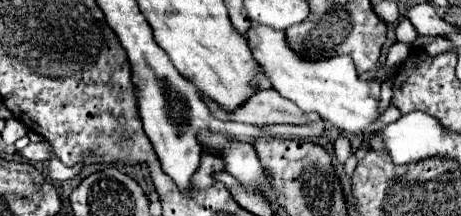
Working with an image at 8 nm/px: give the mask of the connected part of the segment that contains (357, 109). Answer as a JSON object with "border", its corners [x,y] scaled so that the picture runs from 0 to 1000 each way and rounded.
{"border":[[[544,120],[536,194],[549,269],[570,315],[588,398],[618,454],[636,463],[657,519],[688,519],[701,556],[735,583],[761,620],[787,620],[792,593],[822,546],[818,481],[826,389],[813,370],[779,370],[761,259],[722,259],[705,278],[666,278],[631,231],[614,139],[588,120]]]}

